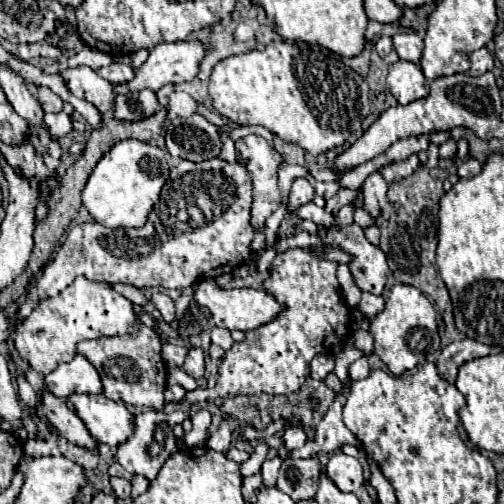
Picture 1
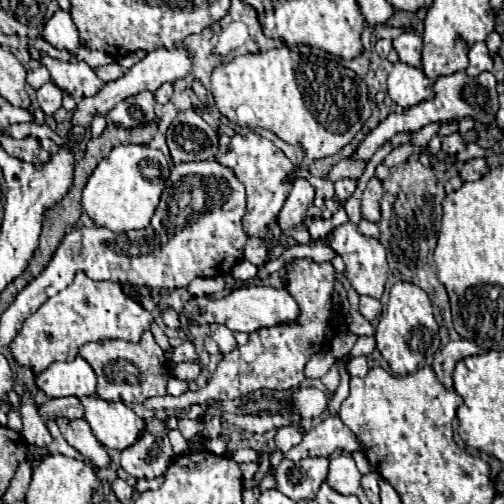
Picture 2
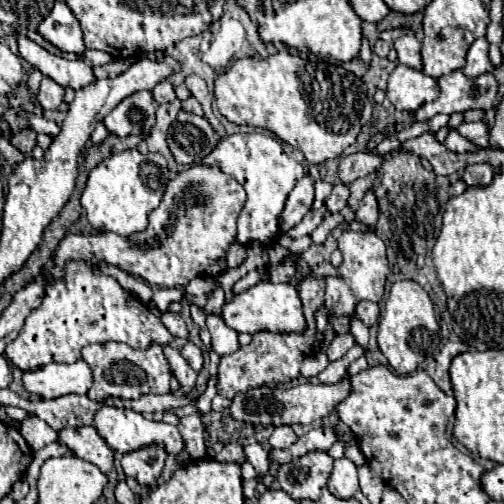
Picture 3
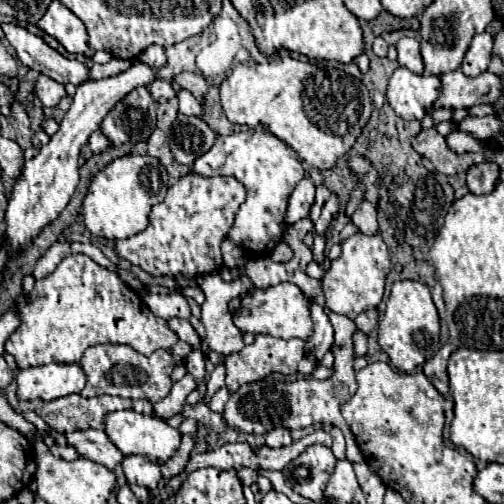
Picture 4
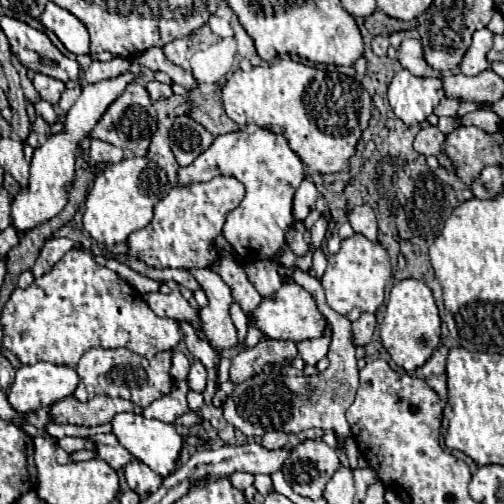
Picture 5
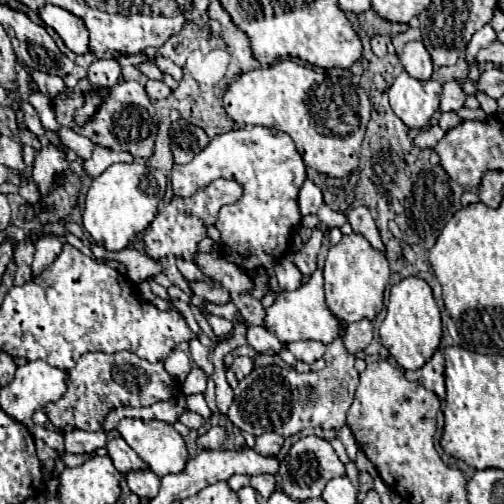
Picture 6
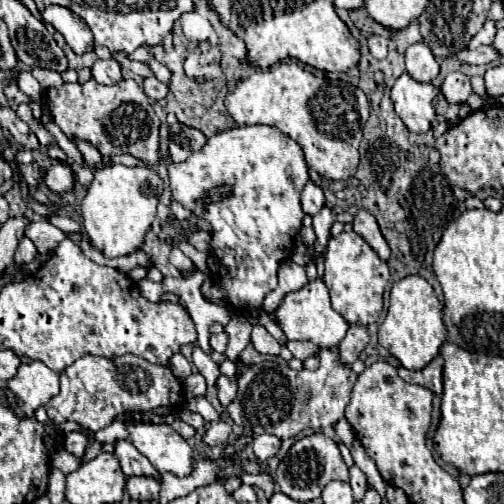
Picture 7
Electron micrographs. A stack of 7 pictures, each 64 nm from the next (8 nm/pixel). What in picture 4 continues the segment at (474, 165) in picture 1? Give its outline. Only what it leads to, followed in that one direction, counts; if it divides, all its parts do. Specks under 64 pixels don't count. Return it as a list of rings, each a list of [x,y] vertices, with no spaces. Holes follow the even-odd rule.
[[[484,162],[484,164],[478,164],[478,166],[470,166],[468,168],[468,174],[466,174],[466,186],[470,188],[472,194],[492,192],[498,176],[500,176],[500,170],[492,162]]]

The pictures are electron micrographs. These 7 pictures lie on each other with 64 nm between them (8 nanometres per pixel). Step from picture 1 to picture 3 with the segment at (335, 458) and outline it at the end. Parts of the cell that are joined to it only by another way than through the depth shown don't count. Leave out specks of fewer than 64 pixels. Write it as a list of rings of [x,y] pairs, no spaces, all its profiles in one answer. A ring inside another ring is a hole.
[[[334,460],[332,474],[328,478],[328,490],[340,498],[352,498],[358,490],[358,468],[352,460]]]

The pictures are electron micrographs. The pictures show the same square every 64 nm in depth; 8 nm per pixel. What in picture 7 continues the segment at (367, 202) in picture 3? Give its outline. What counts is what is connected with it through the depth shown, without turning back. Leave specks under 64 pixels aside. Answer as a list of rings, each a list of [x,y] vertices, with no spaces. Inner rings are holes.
[[[364,208],[358,210],[358,212],[354,214],[352,226],[354,226],[354,232],[360,234],[360,236],[374,248],[374,252],[376,252],[382,260],[388,260],[390,248],[388,248],[384,236],[380,234],[380,228],[378,228],[374,216],[372,216],[368,210],[364,210]]]

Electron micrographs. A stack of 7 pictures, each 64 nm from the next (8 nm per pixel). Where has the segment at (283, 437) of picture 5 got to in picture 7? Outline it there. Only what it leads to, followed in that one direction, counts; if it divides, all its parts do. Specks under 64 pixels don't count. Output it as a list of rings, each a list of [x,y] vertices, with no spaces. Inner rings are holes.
[[[260,434],[254,438],[254,454],[260,462],[266,462],[268,458],[272,458],[278,450],[280,450],[280,438],[272,436],[272,434]]]

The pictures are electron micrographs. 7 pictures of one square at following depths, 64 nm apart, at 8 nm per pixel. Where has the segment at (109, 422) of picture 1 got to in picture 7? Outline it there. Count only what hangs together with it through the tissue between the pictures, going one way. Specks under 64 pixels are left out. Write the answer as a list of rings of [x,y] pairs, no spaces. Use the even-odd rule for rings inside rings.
[[[126,422],[128,440],[144,454],[150,464],[160,472],[188,476],[192,470],[192,448],[168,424],[152,422]]]

